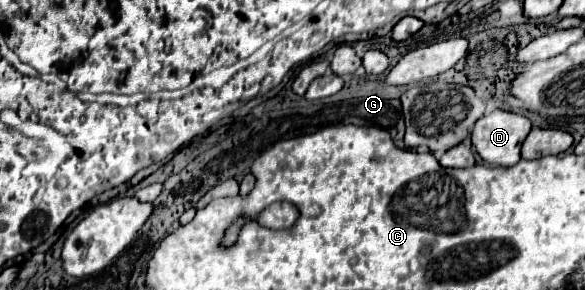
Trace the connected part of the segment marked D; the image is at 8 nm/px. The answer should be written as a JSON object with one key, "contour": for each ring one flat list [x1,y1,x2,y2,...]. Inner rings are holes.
{"contour":[[513,111,483,115,471,133,471,143,485,163,515,165,521,159,521,143,531,131,531,121]]}

